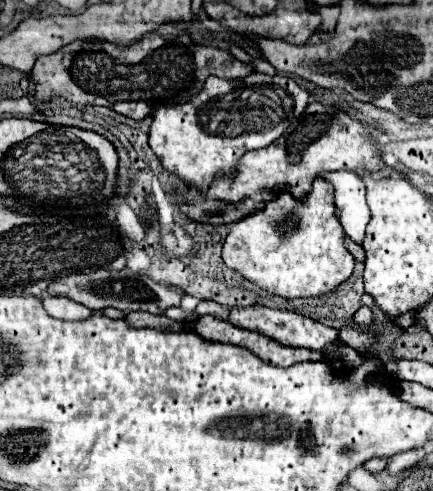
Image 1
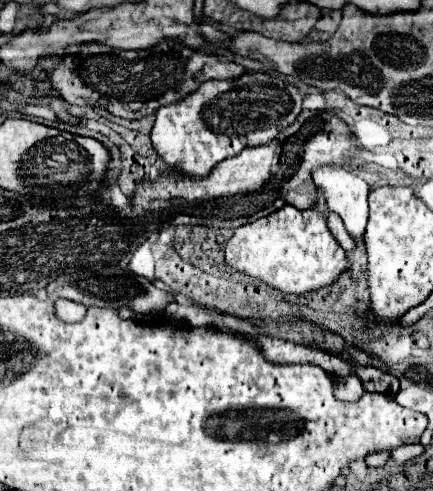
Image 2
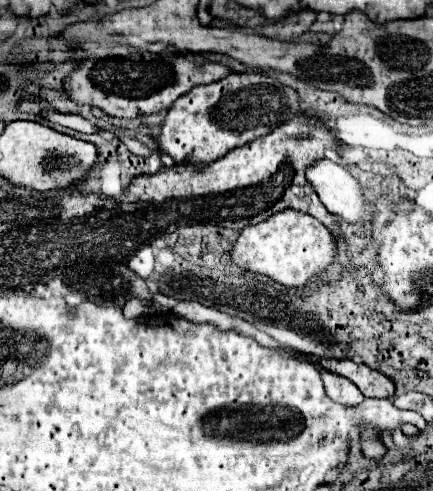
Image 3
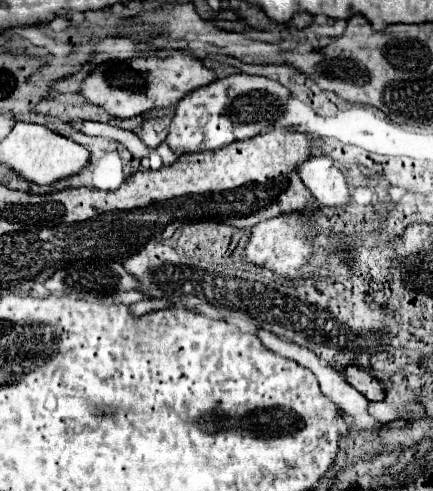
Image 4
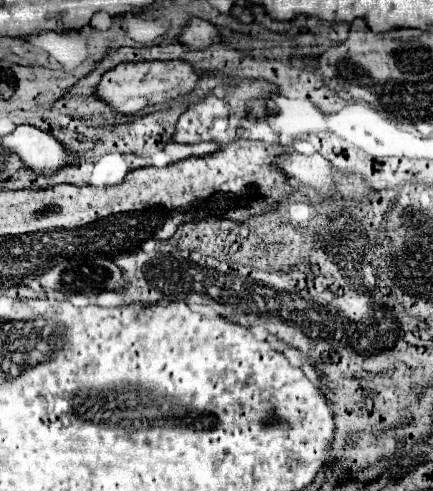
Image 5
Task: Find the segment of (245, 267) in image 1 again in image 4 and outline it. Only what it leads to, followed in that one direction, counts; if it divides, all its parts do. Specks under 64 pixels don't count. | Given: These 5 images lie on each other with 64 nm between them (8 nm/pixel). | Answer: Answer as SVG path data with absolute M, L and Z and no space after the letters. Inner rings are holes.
M282 214L278 218L264 220L252 228L252 236L244 250L244 258L250 264L264 266L276 274L294 278L294 274L300 276L300 268L310 260L310 238L310 226L304 224L304 218L300 218L298 214Z

